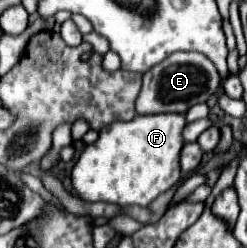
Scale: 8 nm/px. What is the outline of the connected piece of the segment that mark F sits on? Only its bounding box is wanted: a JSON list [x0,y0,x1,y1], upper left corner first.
[72,115,186,209]

